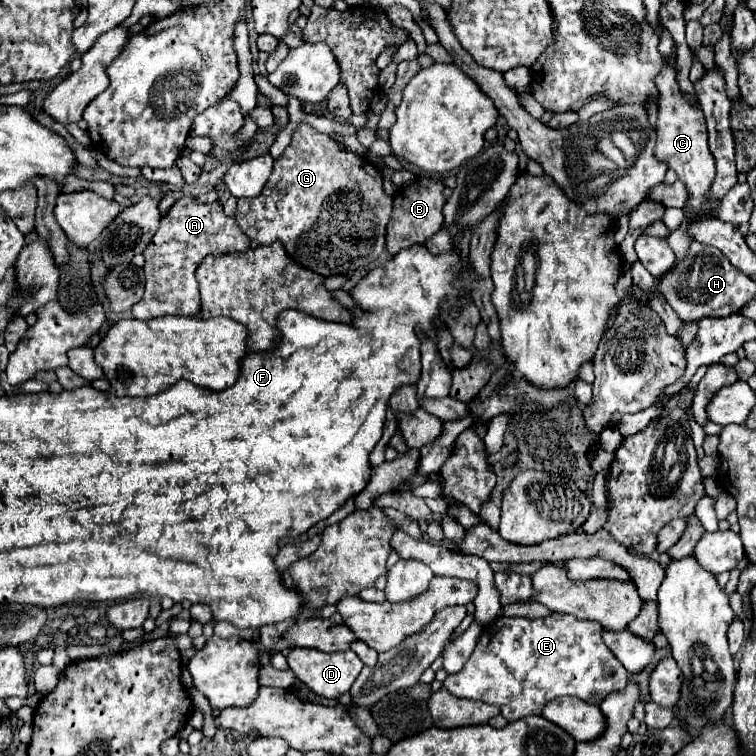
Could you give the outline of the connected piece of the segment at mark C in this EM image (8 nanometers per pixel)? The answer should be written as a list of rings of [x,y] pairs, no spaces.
[[[664,66],[660,74],[656,76],[656,88],[658,88],[658,120],[656,120],[656,158],[664,160],[676,174],[678,180],[684,182],[690,200],[686,204],[686,210],[696,214],[704,210],[704,200],[710,192],[710,186],[714,182],[716,166],[712,162],[712,154],[708,150],[708,134],[704,126],[704,114],[700,108],[690,106],[676,82],[676,70],[672,66]]]

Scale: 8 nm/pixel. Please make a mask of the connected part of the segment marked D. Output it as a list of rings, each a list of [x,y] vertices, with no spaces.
[[[294,648],[288,654],[288,666],[290,670],[296,674],[296,678],[300,682],[304,682],[312,692],[316,692],[322,698],[340,698],[342,694],[346,694],[354,680],[358,678],[360,670],[362,670],[362,660],[352,652],[332,652],[332,654],[324,654],[320,650],[312,650],[312,648]]]

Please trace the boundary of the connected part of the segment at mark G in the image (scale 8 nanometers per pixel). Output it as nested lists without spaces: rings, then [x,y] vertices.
[[[302,124],[292,132],[292,142],[284,156],[274,162],[268,186],[258,198],[240,198],[236,220],[244,234],[256,244],[272,244],[280,240],[290,256],[300,266],[320,274],[334,276],[346,274],[374,262],[384,250],[386,224],[392,212],[392,198],[382,190],[380,170],[364,156],[348,152],[330,136],[320,134],[310,124]]]

